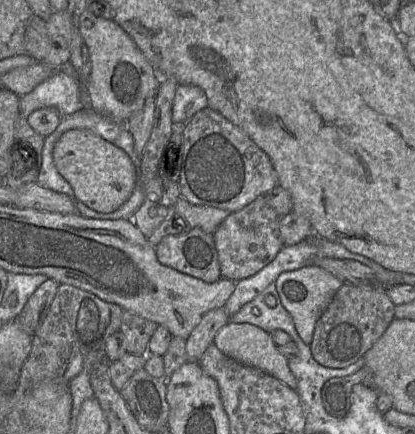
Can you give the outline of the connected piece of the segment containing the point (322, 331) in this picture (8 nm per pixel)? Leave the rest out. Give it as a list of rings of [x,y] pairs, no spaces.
[[[377,283],[343,284],[317,320],[310,349],[313,358],[329,368],[345,368],[359,360],[395,318],[395,305],[386,287]]]

